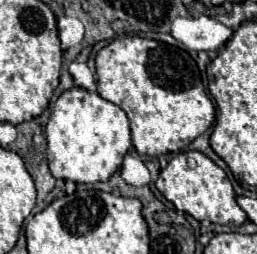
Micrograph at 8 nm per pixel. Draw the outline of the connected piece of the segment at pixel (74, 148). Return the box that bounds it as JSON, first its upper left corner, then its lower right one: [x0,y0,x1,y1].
[46,88,132,184]

